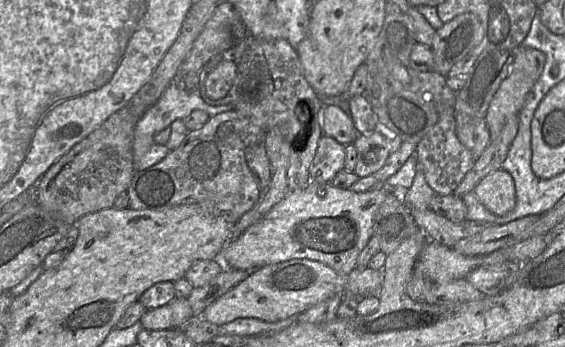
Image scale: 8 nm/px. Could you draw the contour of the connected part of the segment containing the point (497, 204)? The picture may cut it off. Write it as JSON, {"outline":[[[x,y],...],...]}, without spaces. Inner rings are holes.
{"outline":[[[503,169],[485,176],[473,191],[479,201],[495,215],[506,215],[515,207],[515,183],[512,176]]]}

